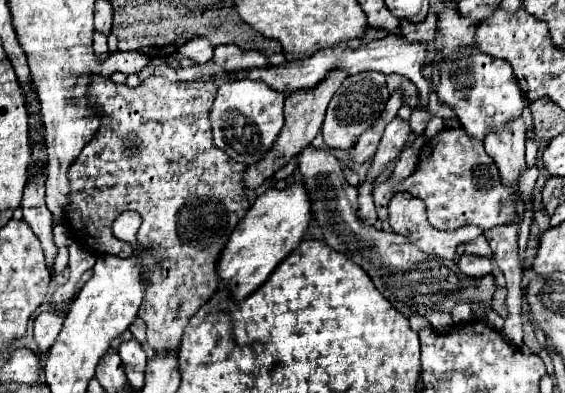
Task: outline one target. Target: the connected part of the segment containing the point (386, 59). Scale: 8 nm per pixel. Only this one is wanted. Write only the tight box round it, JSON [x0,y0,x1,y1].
[224,35,432,105]

